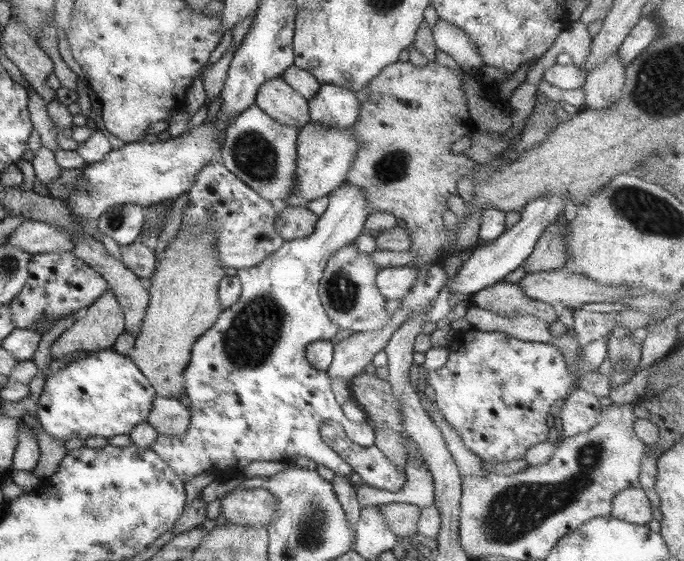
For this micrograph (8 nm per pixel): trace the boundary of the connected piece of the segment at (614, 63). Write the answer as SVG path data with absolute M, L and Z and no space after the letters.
M618 52L587 74L584 88L583 109L604 109L612 107L622 96L626 80L626 65L620 61Z

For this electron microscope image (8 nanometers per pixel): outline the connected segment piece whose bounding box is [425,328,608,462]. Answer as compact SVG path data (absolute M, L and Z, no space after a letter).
M473 328L468 331L458 331L449 343L448 350L448 362L446 362L442 368L426 371L426 386L430 386L430 388L434 390L434 394L436 394L436 404L440 412L442 412L444 420L458 432L458 436L462 438L462 442L464 442L466 448L470 448L470 450L472 450L476 456L479 456L482 461L504 462L512 459L524 459L530 447L548 440L549 429L548 426L546 426L546 418L548 418L548 413L550 412L550 408L552 408L552 404L556 404L561 398L568 398L571 392L578 389L579 380L582 376L598 372L598 367L606 360L608 344L605 335L596 336L595 340L592 340L585 348L581 349L582 355L578 358L578 363L574 370L570 370L570 366L564 361L564 356L561 351L553 345L546 345L545 343L535 341L522 341L517 337L510 337L505 333L497 331L487 332Z

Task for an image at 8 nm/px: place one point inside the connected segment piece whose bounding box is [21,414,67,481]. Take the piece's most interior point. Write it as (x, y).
(52, 451)

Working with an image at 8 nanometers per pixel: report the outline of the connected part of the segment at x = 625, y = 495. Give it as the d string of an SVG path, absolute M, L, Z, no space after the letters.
M628 488L612 498L611 516L630 524L647 525L652 520L652 505L645 490Z

